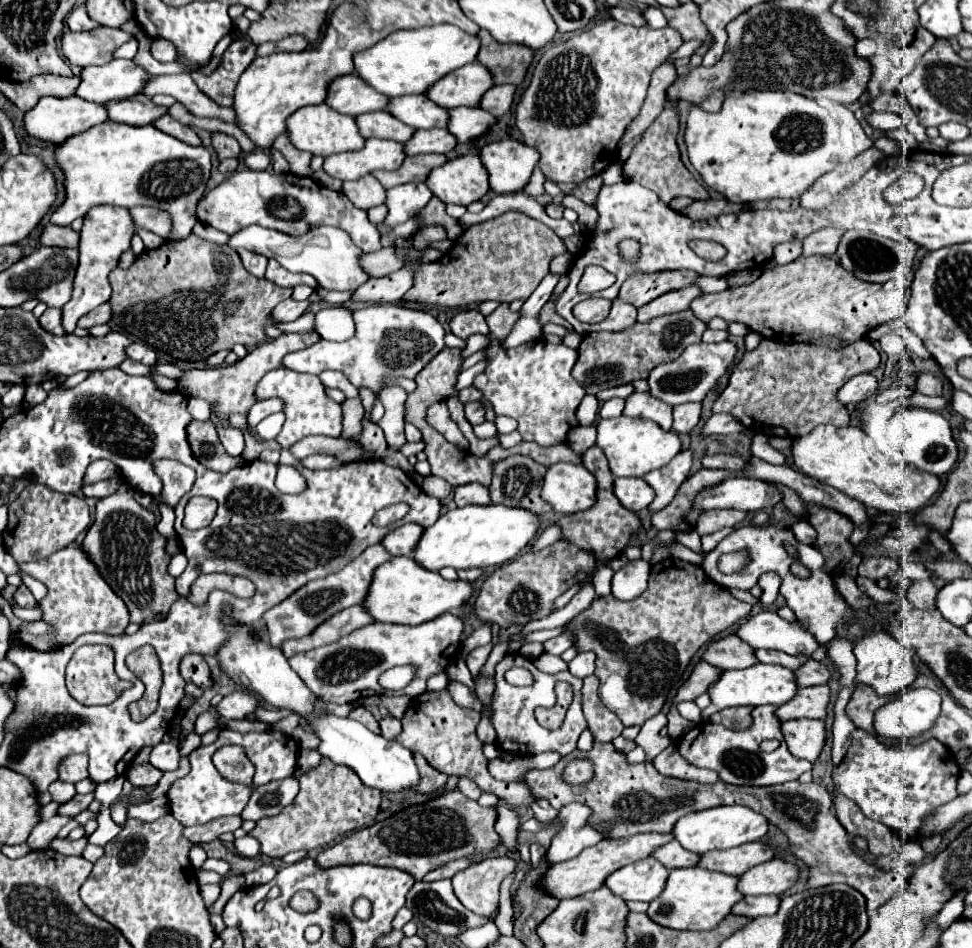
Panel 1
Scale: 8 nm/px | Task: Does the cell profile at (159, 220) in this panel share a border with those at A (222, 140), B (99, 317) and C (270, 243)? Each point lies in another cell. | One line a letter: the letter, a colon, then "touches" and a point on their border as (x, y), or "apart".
A: apart
B: apart
C: apart

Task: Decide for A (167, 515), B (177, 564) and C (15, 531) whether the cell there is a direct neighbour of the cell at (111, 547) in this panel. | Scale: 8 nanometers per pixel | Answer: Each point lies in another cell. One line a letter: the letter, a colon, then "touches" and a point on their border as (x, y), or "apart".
A: touches (159, 532)
B: touches (167, 568)
C: touches (86, 529)

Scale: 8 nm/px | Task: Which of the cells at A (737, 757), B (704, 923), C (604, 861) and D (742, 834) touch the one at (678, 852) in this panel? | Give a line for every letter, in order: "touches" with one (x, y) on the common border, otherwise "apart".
A: apart
B: touches (683, 867)
C: touches (662, 845)
D: touches (685, 848)

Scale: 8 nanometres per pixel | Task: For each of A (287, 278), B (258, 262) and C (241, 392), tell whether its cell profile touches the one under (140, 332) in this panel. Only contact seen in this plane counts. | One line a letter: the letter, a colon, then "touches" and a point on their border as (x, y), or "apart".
A: touches (277, 284)
B: touches (245, 267)
C: touches (257, 344)

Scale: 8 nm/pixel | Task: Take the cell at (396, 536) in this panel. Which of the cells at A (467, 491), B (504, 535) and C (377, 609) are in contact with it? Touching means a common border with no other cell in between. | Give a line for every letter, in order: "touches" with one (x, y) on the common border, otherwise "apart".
A: apart
B: touches (417, 543)
C: touches (403, 555)

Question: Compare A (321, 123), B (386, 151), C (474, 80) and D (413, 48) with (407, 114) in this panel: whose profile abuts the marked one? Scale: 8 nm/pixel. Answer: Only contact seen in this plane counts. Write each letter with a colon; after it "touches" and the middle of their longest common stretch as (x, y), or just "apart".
A: apart
B: apart
C: touches (435, 102)
D: touches (408, 94)

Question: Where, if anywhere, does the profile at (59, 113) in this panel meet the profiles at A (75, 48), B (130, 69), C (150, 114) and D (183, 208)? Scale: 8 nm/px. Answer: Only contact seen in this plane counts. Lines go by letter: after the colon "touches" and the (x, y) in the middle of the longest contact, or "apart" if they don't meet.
A: apart
B: touches (89, 100)
C: touches (107, 111)
D: touches (82, 131)

